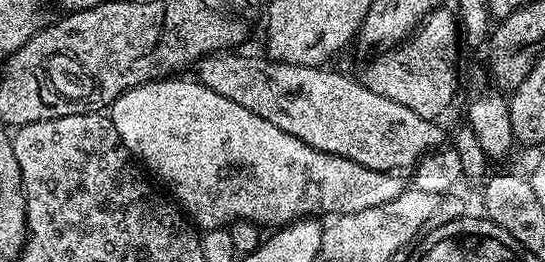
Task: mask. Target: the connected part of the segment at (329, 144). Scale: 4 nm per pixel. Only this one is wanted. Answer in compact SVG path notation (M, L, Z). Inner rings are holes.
M221 52L219 54L208 54L205 58L200 59L194 67L195 81L205 85L206 88L213 89L219 95L228 97L236 104L240 104L250 112L257 113L262 116L263 120L268 120L284 132L290 133L291 136L296 136L298 140L304 141L314 150L321 150L322 153L330 153L334 156L346 157L358 164L364 165L366 168L391 171L391 172L404 172L409 168L415 167L419 162L421 156L428 153L429 150L435 150L443 147L446 142L446 130L444 130L433 119L423 118L418 116L418 112L410 112L410 108L406 108L402 104L398 104L394 100L386 100L386 96L378 96L378 92L374 92L369 86L364 85L363 81L352 78L347 78L344 74L339 74L336 70L328 70L332 68L325 68L324 66L299 66L298 64L286 64L285 62L274 62L267 56L255 58L252 54L236 54L240 52Z

